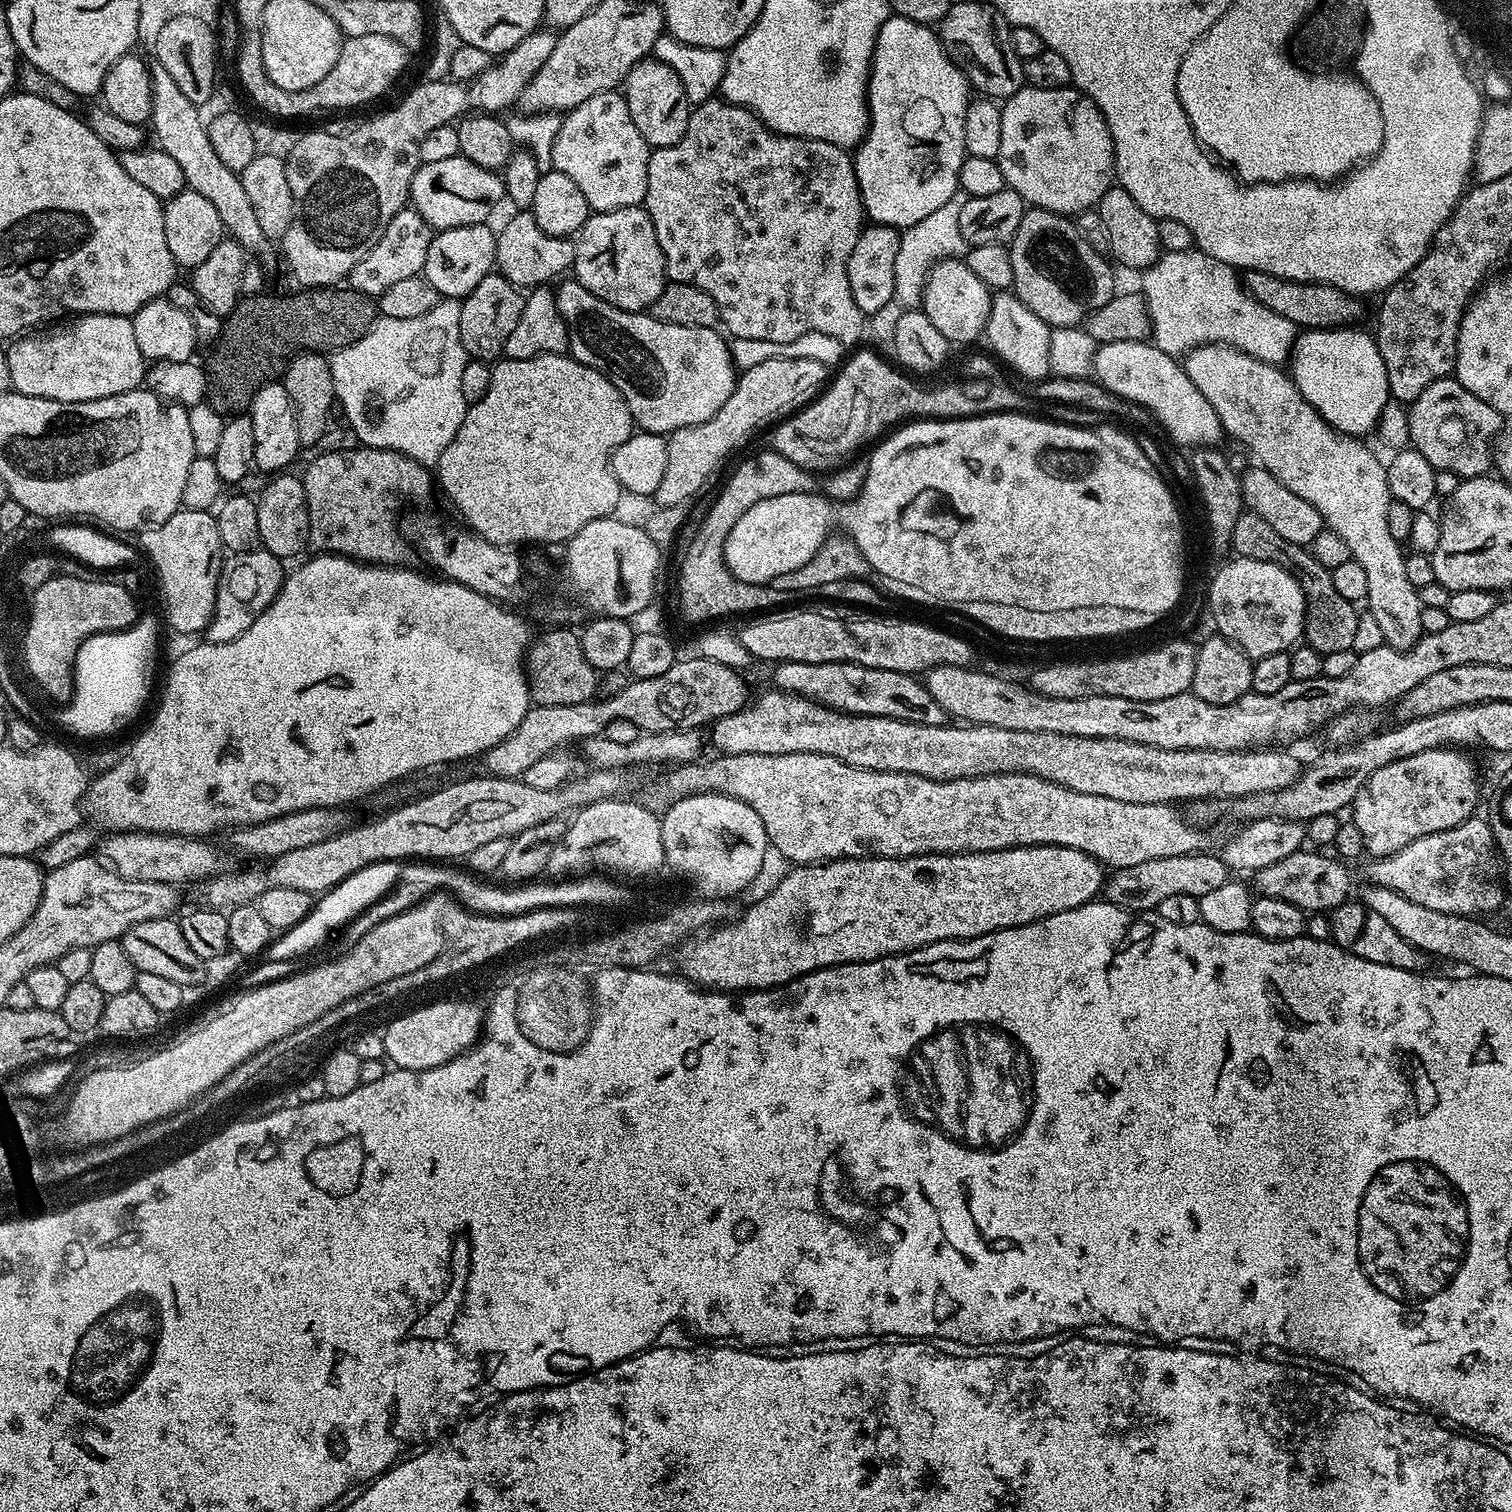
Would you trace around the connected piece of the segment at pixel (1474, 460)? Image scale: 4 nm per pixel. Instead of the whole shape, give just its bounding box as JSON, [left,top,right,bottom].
[1408,378,1506,478]

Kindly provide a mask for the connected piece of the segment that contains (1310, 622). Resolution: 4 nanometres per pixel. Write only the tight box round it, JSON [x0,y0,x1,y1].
[1230,510,1360,653]

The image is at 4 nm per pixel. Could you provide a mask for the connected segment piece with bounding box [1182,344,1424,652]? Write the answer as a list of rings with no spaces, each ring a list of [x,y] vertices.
[[[1204,344],[1201,348],[1194,348],[1183,357],[1182,363],[1186,374],[1190,378],[1190,382],[1194,382],[1194,386],[1198,386],[1198,390],[1202,390],[1206,402],[1210,402],[1210,406],[1214,406],[1214,410],[1218,414],[1220,424],[1224,428],[1225,433],[1229,437],[1232,435],[1238,443],[1245,444],[1256,455],[1255,463],[1270,474],[1274,474],[1274,478],[1278,478],[1278,482],[1282,482],[1282,486],[1286,486],[1286,490],[1294,490],[1294,494],[1298,494],[1298,498],[1306,498],[1306,502],[1310,502],[1315,506],[1318,514],[1322,514],[1327,531],[1342,534],[1342,538],[1346,541],[1346,546],[1350,546],[1352,559],[1358,562],[1358,566],[1362,566],[1362,570],[1366,570],[1368,591],[1366,607],[1368,607],[1367,611],[1377,620],[1378,626],[1382,629],[1384,643],[1403,652],[1407,648],[1414,647],[1420,640],[1420,637],[1424,635],[1424,631],[1422,630],[1422,610],[1424,609],[1424,605],[1420,602],[1418,589],[1412,585],[1410,578],[1406,578],[1406,562],[1404,561],[1406,552],[1405,549],[1400,549],[1400,544],[1396,541],[1395,534],[1392,533],[1392,520],[1388,517],[1388,511],[1394,508],[1394,501],[1388,489],[1388,469],[1385,461],[1383,459],[1380,461],[1364,445],[1365,441],[1363,439],[1342,434],[1337,428],[1326,423],[1322,418],[1322,414],[1318,414],[1318,410],[1314,406],[1310,406],[1310,402],[1306,402],[1306,398],[1302,398],[1298,386],[1292,381],[1291,375],[1283,367],[1262,362],[1242,350],[1232,348],[1229,344]]]

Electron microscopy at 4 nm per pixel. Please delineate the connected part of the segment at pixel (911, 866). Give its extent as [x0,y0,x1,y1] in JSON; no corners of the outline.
[674,844,1106,994]

